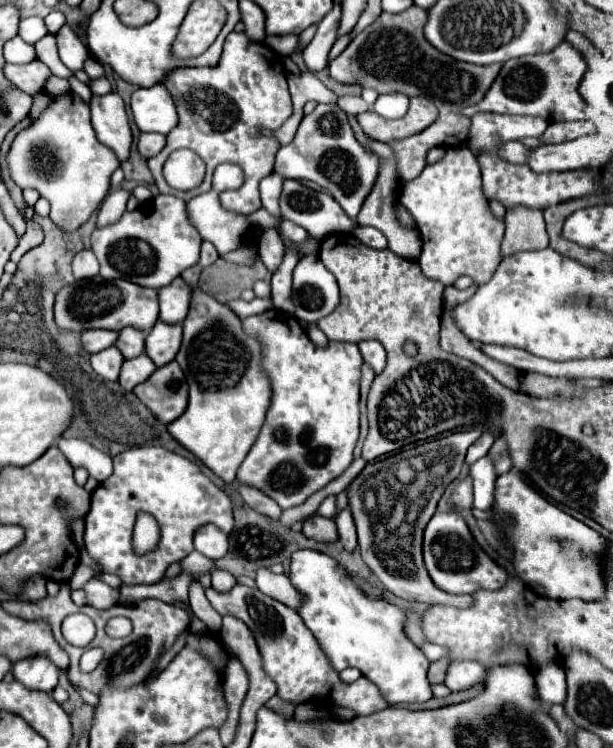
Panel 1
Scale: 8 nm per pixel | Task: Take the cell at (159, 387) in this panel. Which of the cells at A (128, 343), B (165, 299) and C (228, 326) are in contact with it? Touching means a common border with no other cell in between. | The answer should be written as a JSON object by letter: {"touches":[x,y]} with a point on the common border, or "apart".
{"A":"apart","B":"apart","C":{"touches":[188,389]}}

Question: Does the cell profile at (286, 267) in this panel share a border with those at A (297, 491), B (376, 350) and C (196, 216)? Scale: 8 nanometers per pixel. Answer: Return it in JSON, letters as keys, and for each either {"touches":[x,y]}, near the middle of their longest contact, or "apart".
{"A":{"touches":[282,310]},"B":"apart","C":"apart"}

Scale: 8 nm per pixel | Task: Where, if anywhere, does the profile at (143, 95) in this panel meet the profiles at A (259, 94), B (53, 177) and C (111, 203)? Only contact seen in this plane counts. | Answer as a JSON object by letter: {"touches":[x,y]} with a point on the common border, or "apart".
{"A":{"touches":[174,106]},"B":"apart","C":"apart"}

